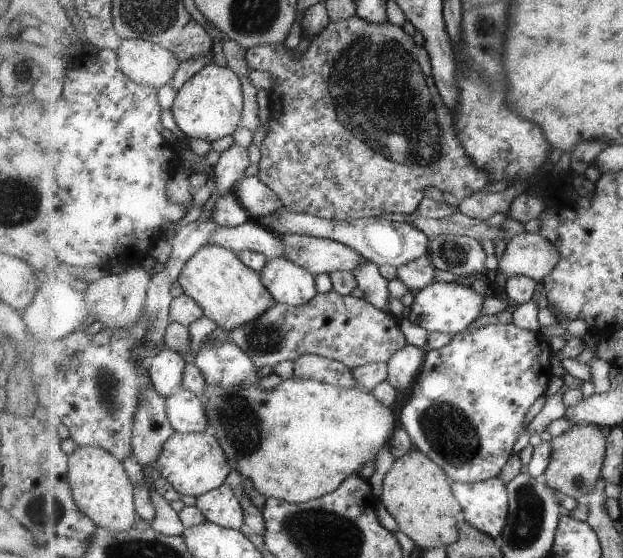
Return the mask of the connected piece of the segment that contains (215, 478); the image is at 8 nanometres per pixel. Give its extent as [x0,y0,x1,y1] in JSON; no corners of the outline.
[156,431,232,498]

